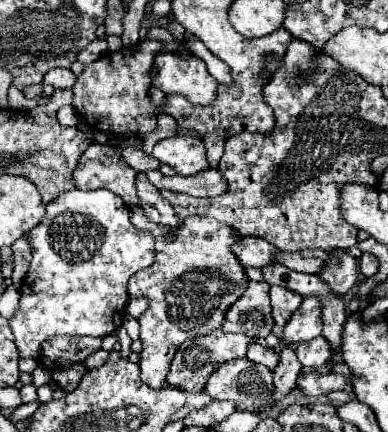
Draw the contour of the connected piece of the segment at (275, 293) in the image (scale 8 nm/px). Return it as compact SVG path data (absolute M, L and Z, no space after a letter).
M270 287L270 303L272 303L272 317L276 325L286 325L292 313L298 309L302 297L298 293L292 293L284 287Z

